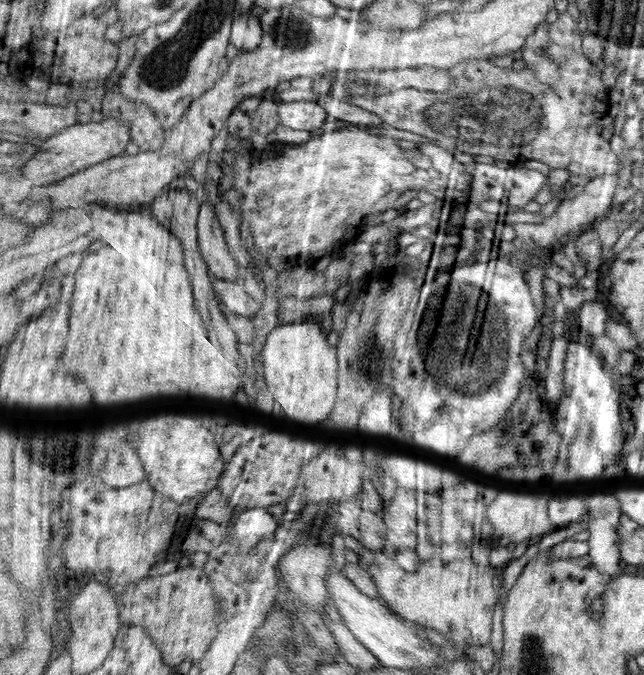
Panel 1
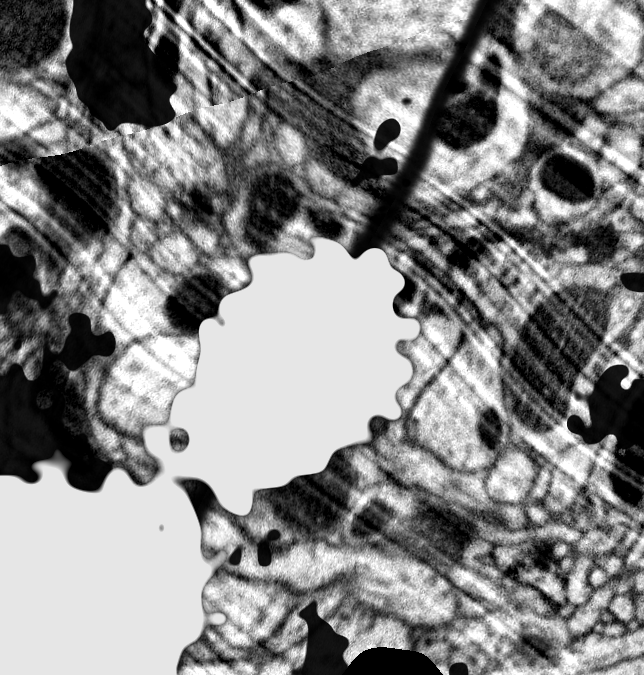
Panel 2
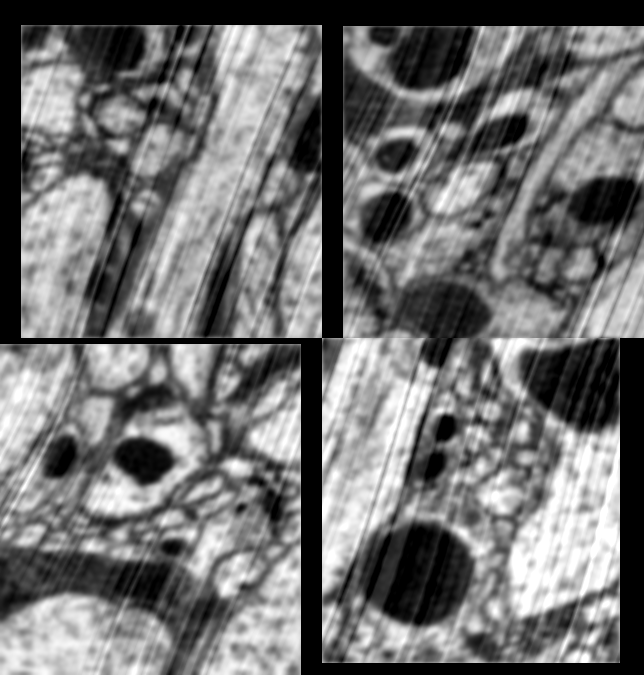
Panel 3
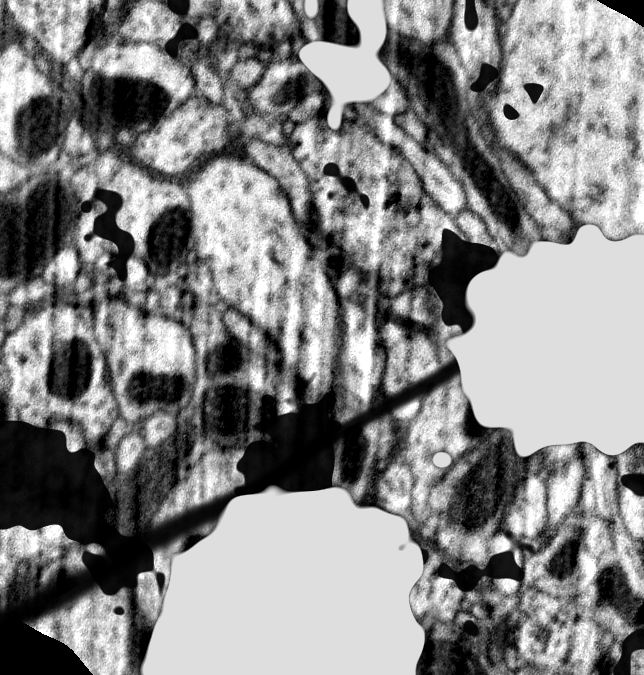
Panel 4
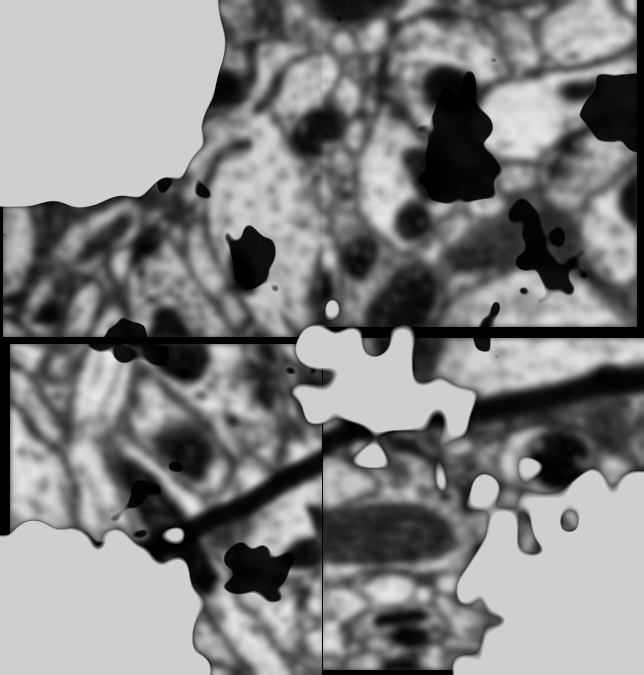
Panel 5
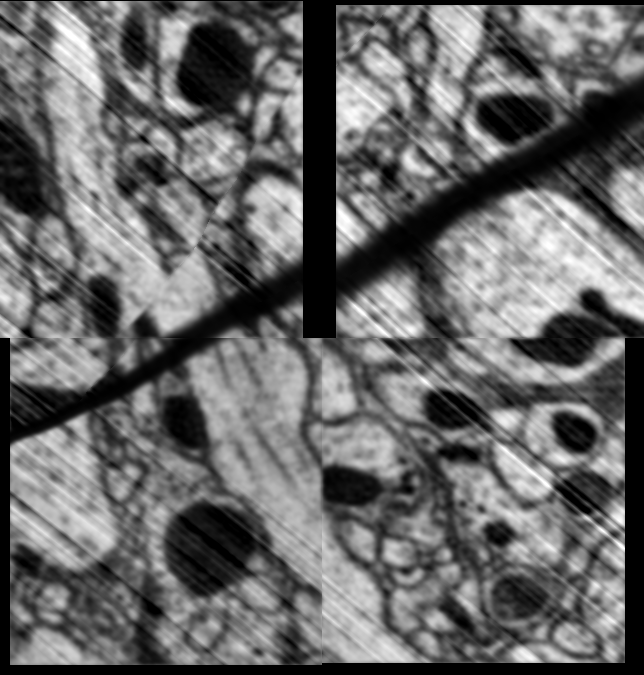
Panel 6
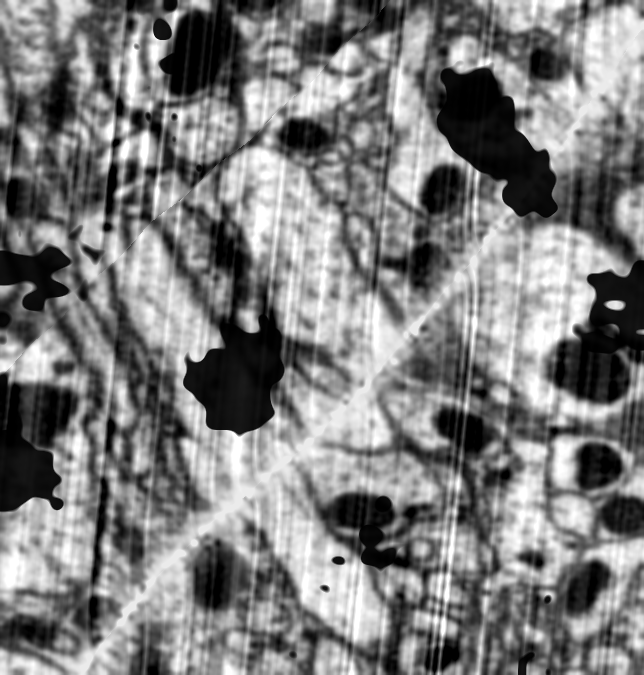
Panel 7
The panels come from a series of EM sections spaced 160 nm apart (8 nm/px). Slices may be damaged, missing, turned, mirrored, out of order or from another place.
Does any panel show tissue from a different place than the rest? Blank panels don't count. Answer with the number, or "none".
1

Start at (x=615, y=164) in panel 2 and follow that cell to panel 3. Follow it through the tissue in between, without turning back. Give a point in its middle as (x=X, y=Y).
(x=454, y=191)

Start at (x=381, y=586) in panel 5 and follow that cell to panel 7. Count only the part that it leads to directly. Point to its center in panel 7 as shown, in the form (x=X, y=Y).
(x=403, y=585)

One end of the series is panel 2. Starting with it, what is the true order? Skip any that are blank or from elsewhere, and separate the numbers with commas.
2, 5, 4, 7, 6, 3

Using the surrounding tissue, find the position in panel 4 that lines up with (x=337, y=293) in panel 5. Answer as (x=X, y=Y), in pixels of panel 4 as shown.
(x=273, y=350)

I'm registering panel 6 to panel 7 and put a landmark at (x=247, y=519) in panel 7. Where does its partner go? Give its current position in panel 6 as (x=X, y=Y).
(x=242, y=499)

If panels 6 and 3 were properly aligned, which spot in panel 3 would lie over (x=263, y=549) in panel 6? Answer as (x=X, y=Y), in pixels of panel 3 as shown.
(x=363, y=591)

